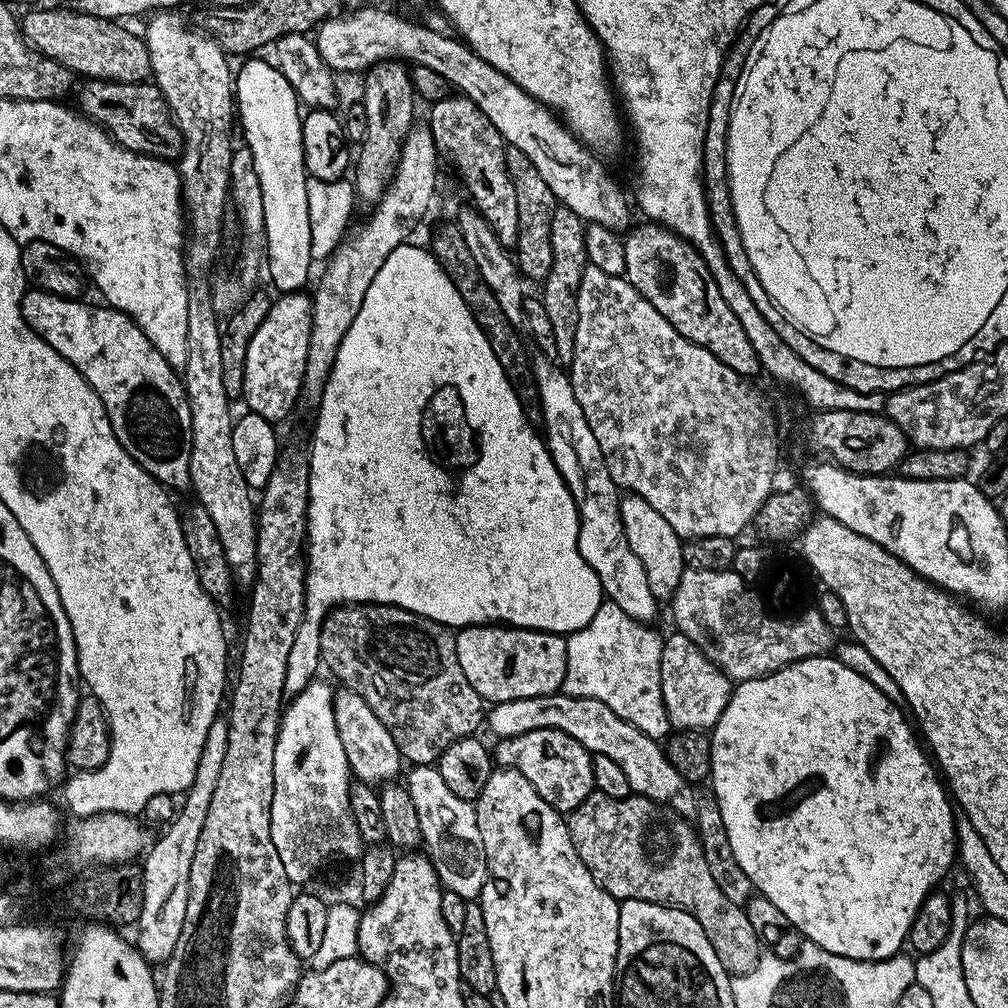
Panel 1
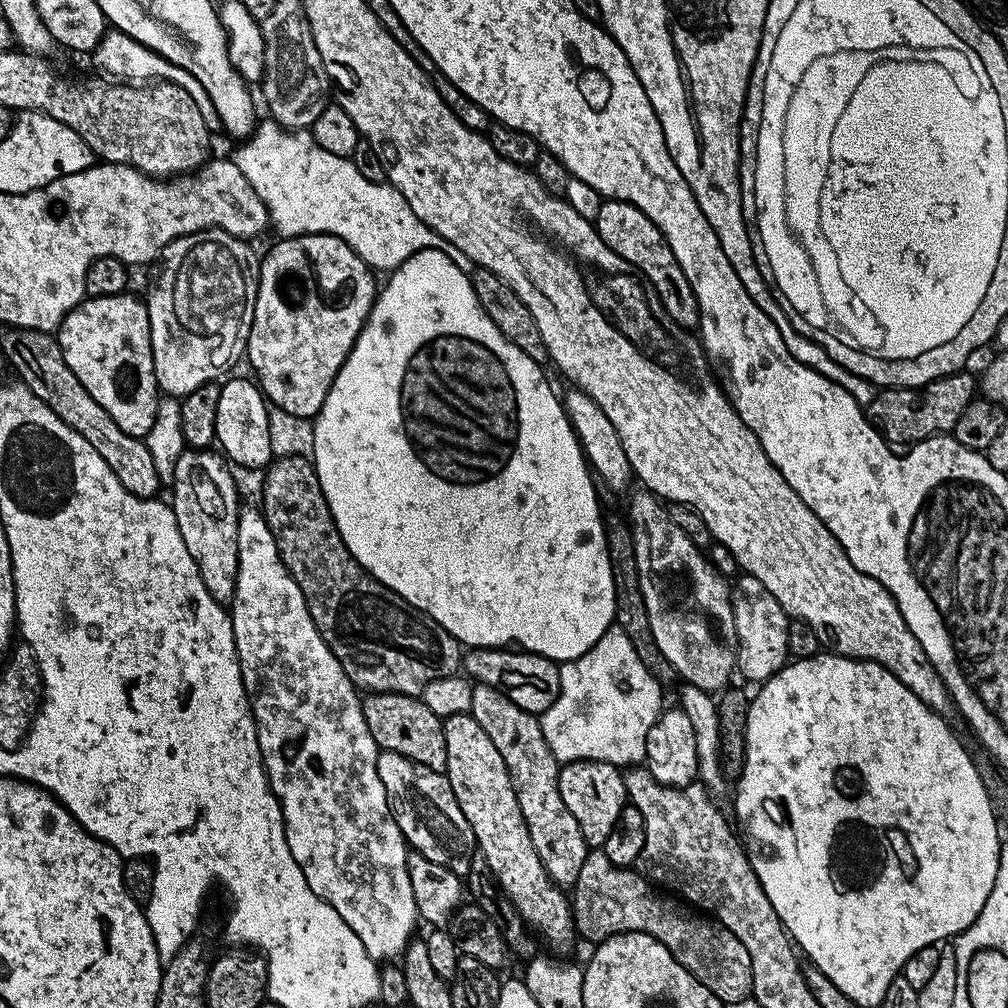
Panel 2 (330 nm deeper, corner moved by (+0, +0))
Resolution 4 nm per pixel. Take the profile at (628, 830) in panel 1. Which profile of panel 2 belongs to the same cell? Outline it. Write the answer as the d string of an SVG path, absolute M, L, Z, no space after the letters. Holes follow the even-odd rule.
M602 850L589 851L586 862L582 862L582 870L578 870L578 878L570 892L570 903L572 923L581 941L584 939L599 942L623 932L650 934L658 938L658 942L662 942L662 946L666 946L666 950L670 950L670 954L674 954L674 958L678 958L678 962L686 966L686 970L690 970L690 974L694 974L694 978L698 978L698 982L702 982L702 986L706 986L706 990L715 994L725 1006L751 997L750 954L746 954L746 946L742 946L742 942L738 942L738 938L734 938L730 930L726 930L707 915L693 910L687 903L657 890L648 877L639 871L614 866L614 862L610 862L610 858L606 858Z

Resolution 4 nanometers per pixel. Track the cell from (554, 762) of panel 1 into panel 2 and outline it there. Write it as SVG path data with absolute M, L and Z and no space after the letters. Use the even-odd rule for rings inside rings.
M579 760L563 765L560 769L560 793L562 802L566 802L566 810L578 818L578 830L582 830L582 838L592 850L599 849L606 838L610 838L610 830L614 830L614 822L618 822L618 814L622 814L628 800L624 772L617 765L601 760Z

